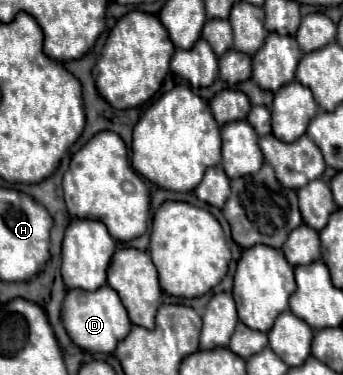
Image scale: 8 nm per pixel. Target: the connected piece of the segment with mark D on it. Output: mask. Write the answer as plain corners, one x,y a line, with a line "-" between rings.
108,284
100,286
100,290
94,292
68,290
62,304
62,322
72,342
88,352
114,352
120,338
124,338
132,326
128,312
120,302
120,296

